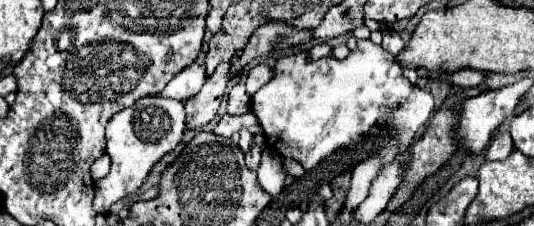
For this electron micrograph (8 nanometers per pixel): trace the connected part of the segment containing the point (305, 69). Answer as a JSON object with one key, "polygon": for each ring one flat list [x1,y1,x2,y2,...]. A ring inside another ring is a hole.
{"polygon":[[359,39,357,49,343,61,335,57,311,61,309,51,279,57,271,81,251,97,251,111,263,127,265,143,279,155,297,159,305,169,313,169,339,149,355,149,363,137,377,133,377,123,393,127,391,135,401,139,399,153,407,155,417,129,429,121,433,109,433,95,411,85,401,75,395,55,371,39]]}

